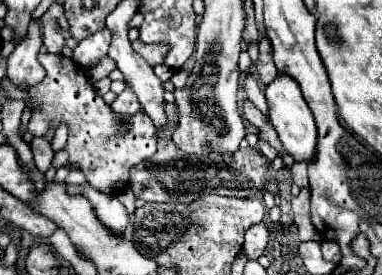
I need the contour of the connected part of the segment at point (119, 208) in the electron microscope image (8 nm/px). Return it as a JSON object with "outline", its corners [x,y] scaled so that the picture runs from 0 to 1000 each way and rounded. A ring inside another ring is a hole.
{"outline":[[[175,673],[175,695],[181,695],[181,709],[212,702],[217,716],[228,716],[249,782],[254,782],[254,796],[264,796],[264,811],[275,811],[296,840],[296,855],[327,855],[332,847],[338,775],[301,709],[275,709],[238,673],[228,673],[228,680]]]}

